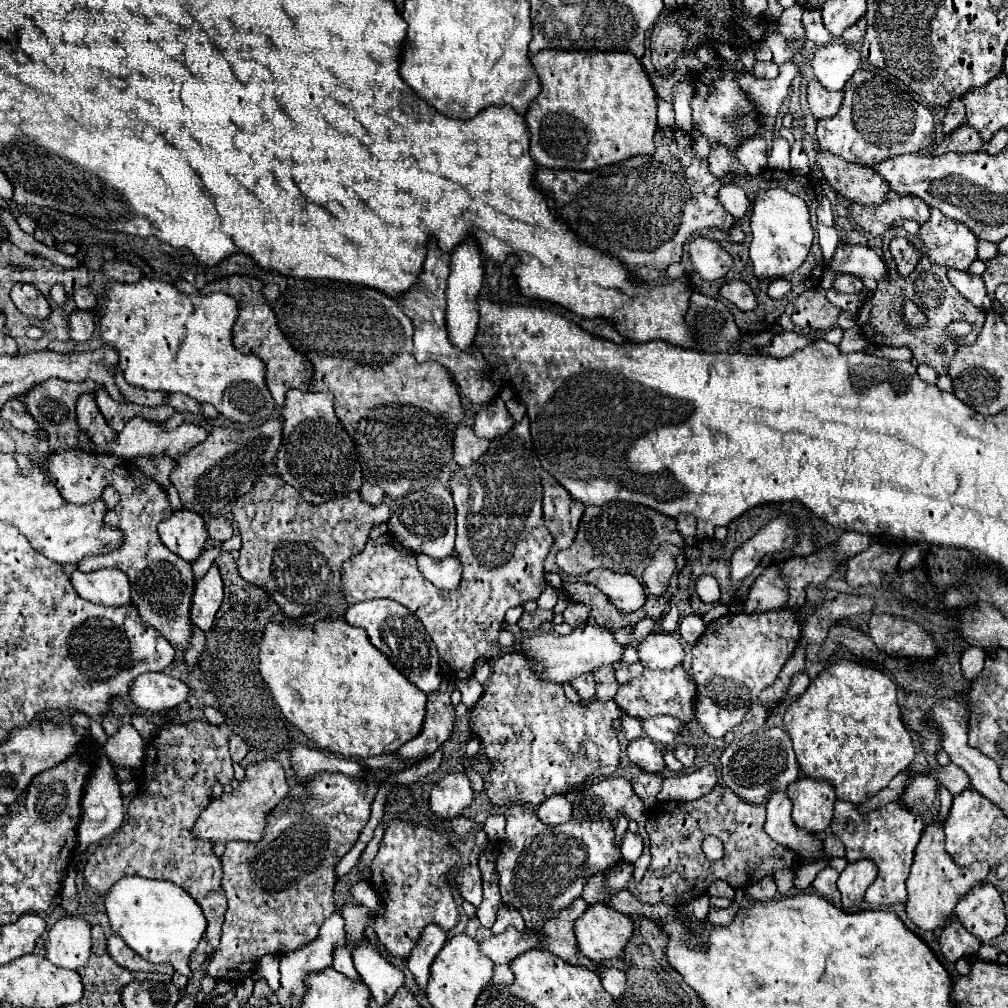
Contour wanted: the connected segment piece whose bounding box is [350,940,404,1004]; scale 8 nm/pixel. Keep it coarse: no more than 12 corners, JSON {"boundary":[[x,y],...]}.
{"boundary":[[368,940],[350,946],[358,974],[378,1004],[404,984]]}

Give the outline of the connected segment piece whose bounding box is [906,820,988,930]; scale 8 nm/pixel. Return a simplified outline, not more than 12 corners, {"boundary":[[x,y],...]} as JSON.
{"boundary":[[926,826],[908,878],[906,914],[922,930],[946,924],[988,876],[956,866],[944,830]]}

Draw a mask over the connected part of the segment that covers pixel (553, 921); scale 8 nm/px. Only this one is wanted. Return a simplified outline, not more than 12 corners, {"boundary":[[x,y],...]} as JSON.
{"boundary":[[576,898],[550,918],[540,934],[548,952],[576,964],[574,922],[588,904]]}

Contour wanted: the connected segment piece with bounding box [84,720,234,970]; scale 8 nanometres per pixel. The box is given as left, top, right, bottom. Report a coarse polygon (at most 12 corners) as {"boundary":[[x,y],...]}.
{"boundary":[[228,726],[158,728],[128,820],[84,866],[182,886],[202,908],[200,968],[226,912],[222,866],[192,826],[234,778]]}

